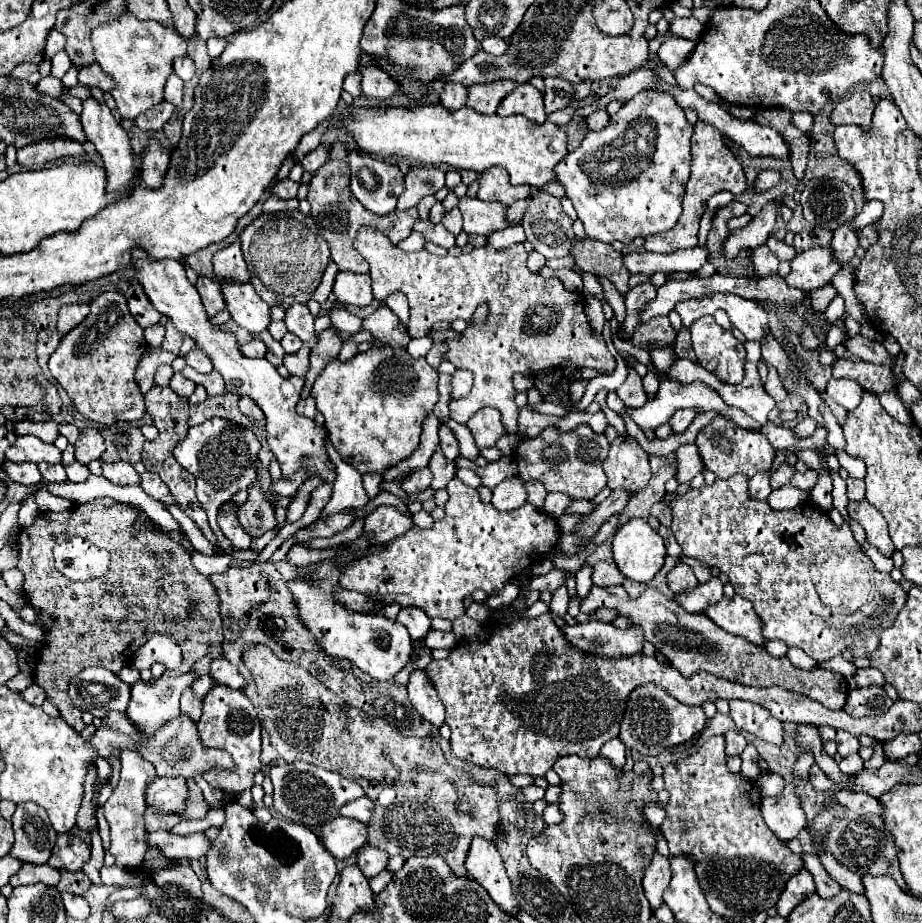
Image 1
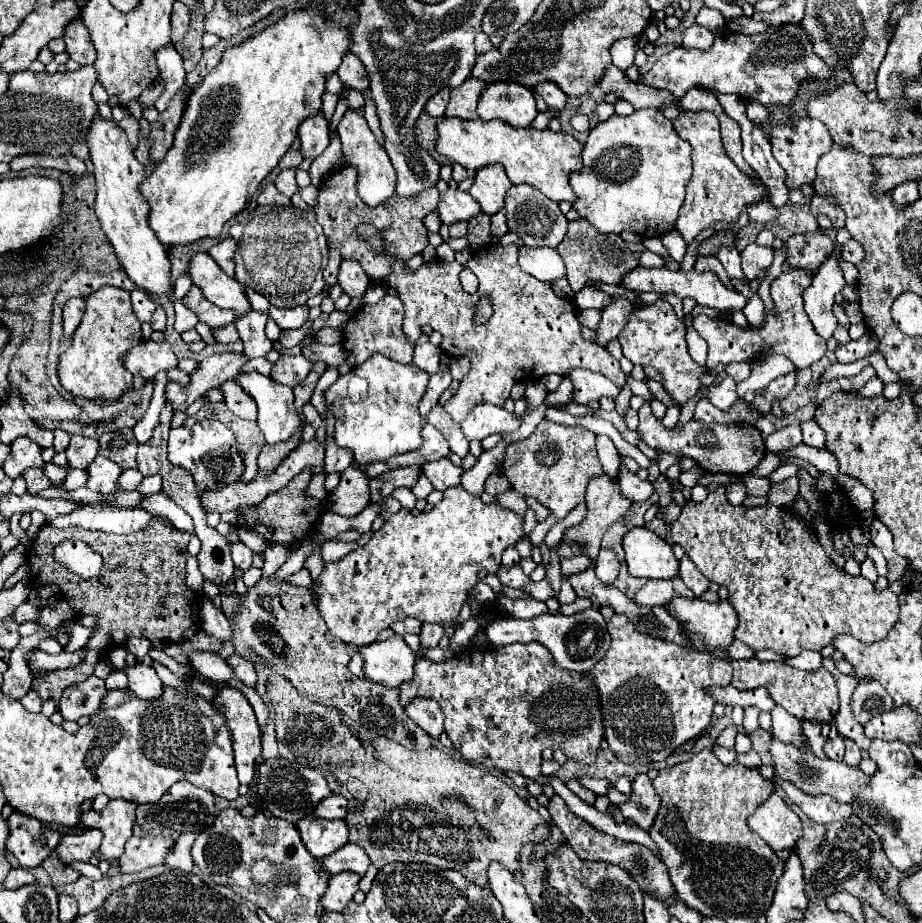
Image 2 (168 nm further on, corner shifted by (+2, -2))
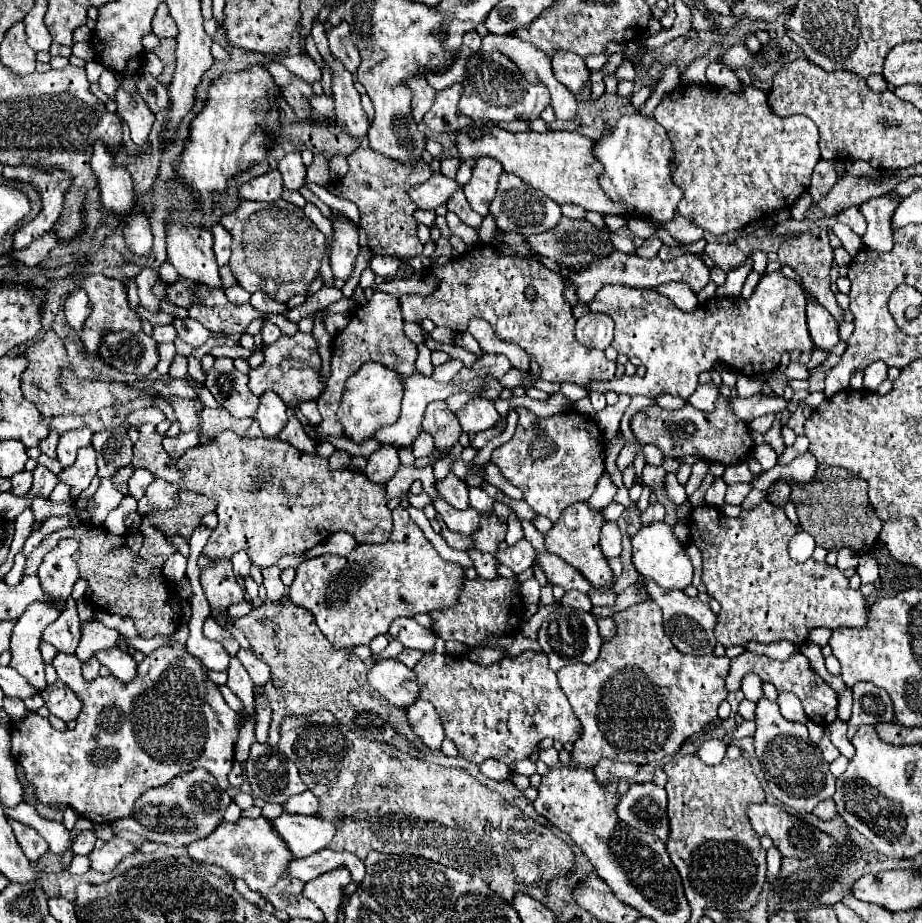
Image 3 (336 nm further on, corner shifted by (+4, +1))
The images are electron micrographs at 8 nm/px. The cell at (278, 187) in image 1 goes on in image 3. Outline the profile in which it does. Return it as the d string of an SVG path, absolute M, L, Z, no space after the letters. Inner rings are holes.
M288 153L280 163L278 163L278 171L282 173L282 181L284 181L284 189L290 191L298 191L304 183L306 177L306 167L300 159L300 153Z

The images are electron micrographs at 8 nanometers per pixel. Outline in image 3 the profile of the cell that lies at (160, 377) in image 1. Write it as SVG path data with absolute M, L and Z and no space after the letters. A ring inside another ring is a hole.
M130 331L108 333L104 337L100 355L104 363L134 375L148 375L160 361L158 343L146 333Z

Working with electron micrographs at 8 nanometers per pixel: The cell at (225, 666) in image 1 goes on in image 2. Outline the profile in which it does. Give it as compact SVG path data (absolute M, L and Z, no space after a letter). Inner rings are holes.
M234 652L232 656L228 656L228 664L234 668L238 680L242 680L248 686L256 686L258 674L256 674L256 668L254 668L252 660L246 660L244 656L240 656L240 654Z

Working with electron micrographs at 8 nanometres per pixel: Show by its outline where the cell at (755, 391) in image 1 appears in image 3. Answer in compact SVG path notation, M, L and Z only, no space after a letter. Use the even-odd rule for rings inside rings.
M706 383L706 385L698 385L698 389L692 393L692 397L688 399L688 403L700 411L710 411L716 403L720 395L720 389L716 383Z

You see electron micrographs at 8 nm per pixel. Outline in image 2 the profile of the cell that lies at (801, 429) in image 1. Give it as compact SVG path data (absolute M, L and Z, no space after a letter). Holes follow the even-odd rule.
M790 424L790 426L784 426L780 430L776 430L774 434L770 434L766 438L766 448L772 450L772 452L780 452L780 450L788 450L788 448L794 448L802 442L802 432L800 432L800 426L798 424Z

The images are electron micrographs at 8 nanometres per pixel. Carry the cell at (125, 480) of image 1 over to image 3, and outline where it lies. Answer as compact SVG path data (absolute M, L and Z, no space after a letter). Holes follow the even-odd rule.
M86 447L86 449L80 449L78 451L78 459L72 467L66 467L62 473L60 473L60 479L64 483L68 483L72 487L72 495L78 497L90 483L92 479L96 477L96 451L92 447Z

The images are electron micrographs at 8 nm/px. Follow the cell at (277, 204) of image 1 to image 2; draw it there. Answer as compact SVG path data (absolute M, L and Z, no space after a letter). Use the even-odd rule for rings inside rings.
M266 184L266 188L258 194L256 202L258 202L258 204L276 204L276 206L292 204L292 202L290 202L290 198L282 196L282 194L276 190L276 186L274 186L274 184Z

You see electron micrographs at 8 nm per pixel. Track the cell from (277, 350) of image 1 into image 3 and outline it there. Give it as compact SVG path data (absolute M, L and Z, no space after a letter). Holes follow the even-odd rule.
M234 285L230 289L224 289L228 301L234 301L234 305L244 305L244 303L250 303L250 293L246 289L242 289L240 285Z

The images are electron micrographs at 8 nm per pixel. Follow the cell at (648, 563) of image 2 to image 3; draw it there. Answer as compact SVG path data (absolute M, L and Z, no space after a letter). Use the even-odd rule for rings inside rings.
M666 523L646 525L632 537L632 563L644 579L652 579L664 589L684 589L692 583L692 563Z

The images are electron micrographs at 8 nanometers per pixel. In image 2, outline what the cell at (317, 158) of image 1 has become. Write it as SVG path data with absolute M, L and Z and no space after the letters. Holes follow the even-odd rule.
M322 112L308 116L300 126L298 126L298 136L302 140L302 154L304 158L318 158L326 146L330 144L328 138L328 120L324 118Z

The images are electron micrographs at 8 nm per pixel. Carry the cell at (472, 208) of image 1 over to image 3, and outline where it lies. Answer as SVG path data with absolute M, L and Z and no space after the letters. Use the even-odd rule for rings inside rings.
M432 175L424 185L418 185L414 189L410 189L410 197L412 201L420 207L420 209L430 209L434 211L440 205L446 205L448 199L462 189L462 185L450 177L444 175Z

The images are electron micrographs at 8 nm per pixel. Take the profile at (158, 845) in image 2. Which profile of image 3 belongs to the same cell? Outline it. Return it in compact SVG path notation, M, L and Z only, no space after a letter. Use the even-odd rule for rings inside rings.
M112 837L110 841L104 843L104 847L100 851L92 851L88 857L90 857L90 863L92 863L92 869L100 871L100 873L108 873L112 871L124 857L130 857L130 855L136 855L140 849L122 839L122 837Z

